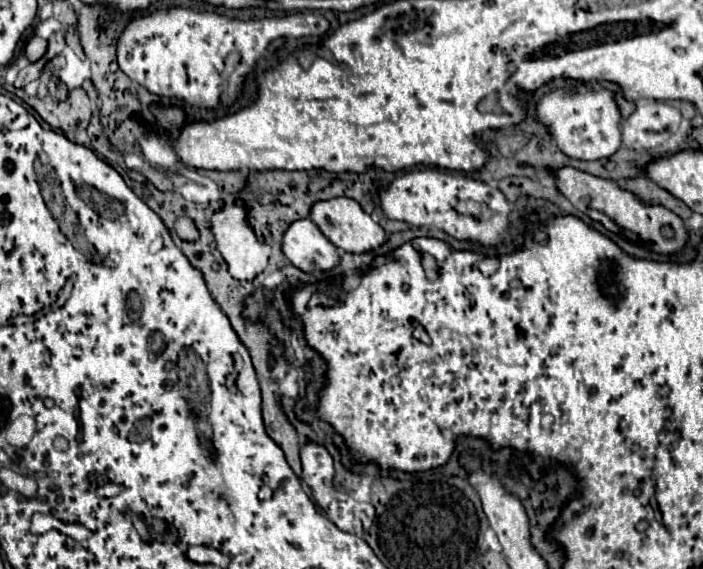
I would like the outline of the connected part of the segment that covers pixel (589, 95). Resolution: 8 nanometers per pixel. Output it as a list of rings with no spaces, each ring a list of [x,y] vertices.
[[[555,89],[545,93],[535,105],[535,117],[549,135],[555,139],[559,149],[573,159],[601,159],[613,155],[621,147],[621,109],[615,103],[611,89],[575,93],[567,89]]]

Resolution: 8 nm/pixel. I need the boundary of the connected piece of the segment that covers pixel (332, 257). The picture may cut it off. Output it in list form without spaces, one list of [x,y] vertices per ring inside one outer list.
[[[309,219],[293,221],[283,233],[283,253],[285,257],[307,273],[319,273],[335,267],[339,263],[339,253],[319,227]]]

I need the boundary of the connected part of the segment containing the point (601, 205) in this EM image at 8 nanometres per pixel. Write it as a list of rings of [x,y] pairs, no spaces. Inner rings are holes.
[[[561,167],[553,171],[553,179],[557,189],[571,201],[571,205],[575,209],[579,209],[581,213],[589,215],[593,221],[603,223],[609,231],[613,233],[633,233],[635,237],[653,243],[653,251],[661,253],[661,255],[671,255],[675,251],[679,251],[685,241],[687,241],[687,233],[685,233],[685,225],[683,219],[677,217],[673,211],[661,207],[661,205],[643,205],[635,195],[631,195],[629,191],[623,191],[615,181],[607,181],[595,175],[589,175],[585,171],[579,171],[575,167]],[[663,227],[671,227],[673,235],[665,237],[661,233]]]

